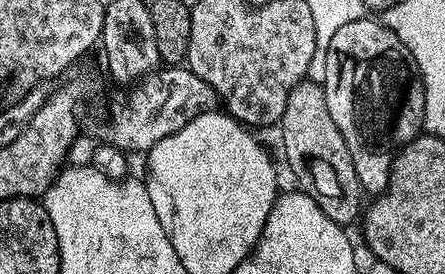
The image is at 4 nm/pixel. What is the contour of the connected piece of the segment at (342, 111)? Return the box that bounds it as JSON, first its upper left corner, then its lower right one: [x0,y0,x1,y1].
[321,18,425,194]

